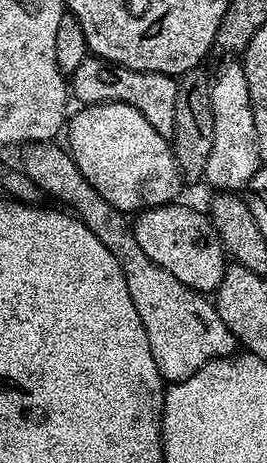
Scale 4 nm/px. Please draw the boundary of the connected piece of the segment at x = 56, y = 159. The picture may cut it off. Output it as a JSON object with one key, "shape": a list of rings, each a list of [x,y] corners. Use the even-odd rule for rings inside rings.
{"shape":[[[37,141],[28,143],[19,150],[20,169],[41,189],[49,193],[56,201],[65,201],[67,208],[83,221],[102,243],[106,243],[106,251],[118,259],[122,267],[122,275],[126,275],[126,287],[130,291],[130,299],[134,299],[134,307],[138,310],[138,319],[142,319],[142,327],[146,327],[146,339],[150,339],[150,355],[154,355],[154,363],[158,363],[158,371],[165,382],[185,381],[194,375],[203,365],[215,361],[218,357],[230,357],[237,352],[236,336],[222,323],[215,304],[205,294],[186,287],[186,283],[178,283],[170,271],[158,267],[138,247],[138,239],[134,239],[125,214],[121,213],[94,187],[80,172],[67,148],[56,146],[56,143]]]}

